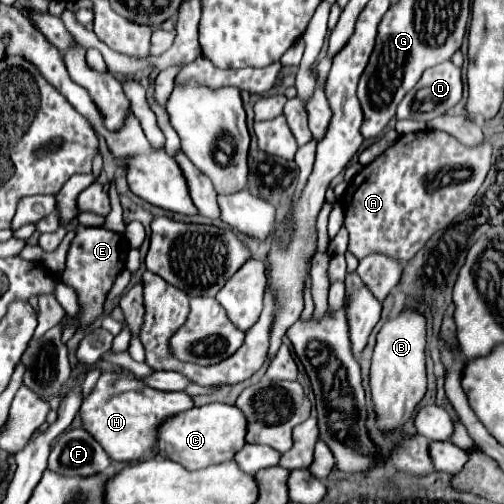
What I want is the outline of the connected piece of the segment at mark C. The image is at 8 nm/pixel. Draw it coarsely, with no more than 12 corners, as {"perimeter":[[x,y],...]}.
{"perimeter":[[234,405],[164,419],[156,453],[196,471],[246,445]]}

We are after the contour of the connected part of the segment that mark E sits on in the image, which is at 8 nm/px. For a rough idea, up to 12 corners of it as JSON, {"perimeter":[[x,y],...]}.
{"perimeter":[[76,227],[62,283],[82,329],[102,315],[124,269],[128,241],[104,227]]}

